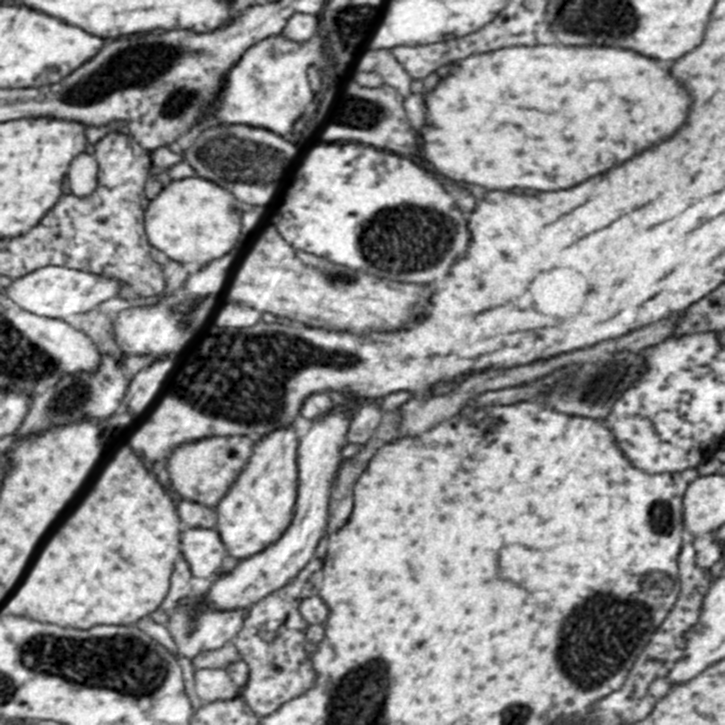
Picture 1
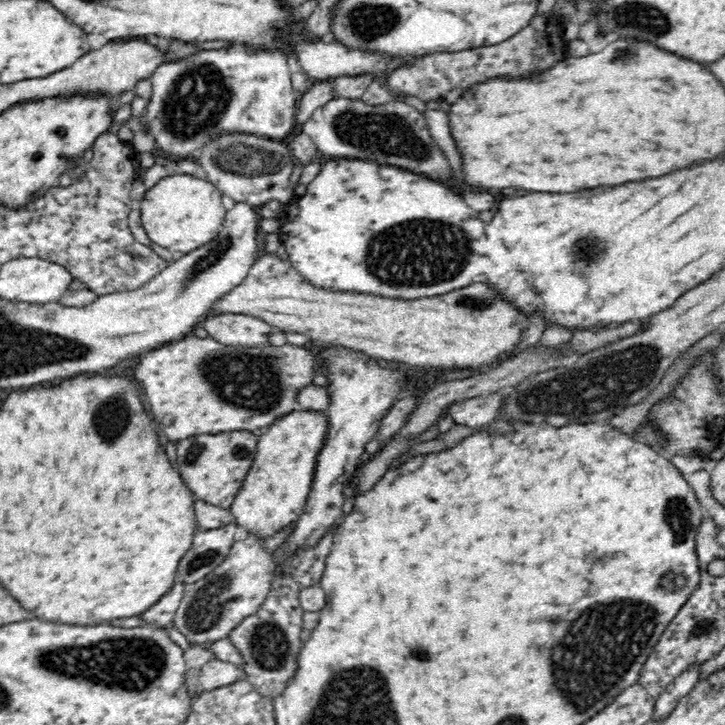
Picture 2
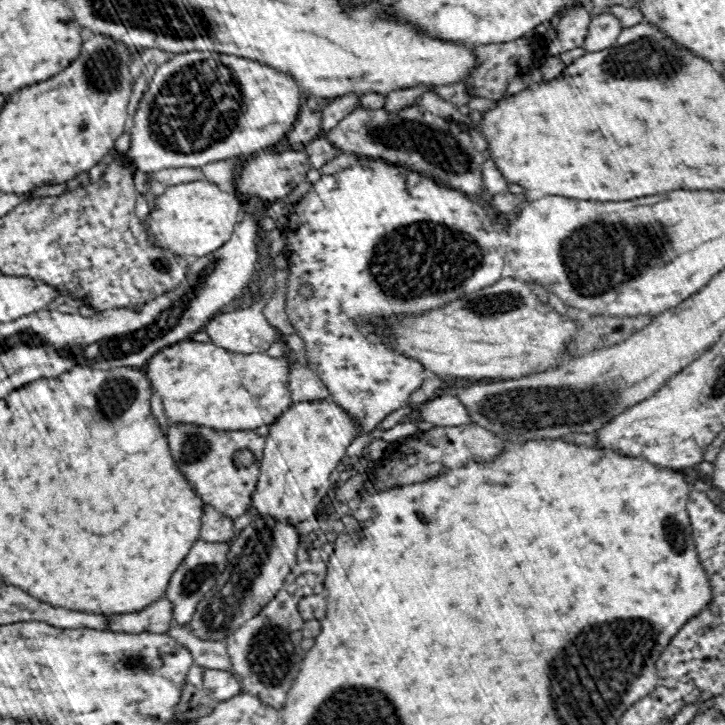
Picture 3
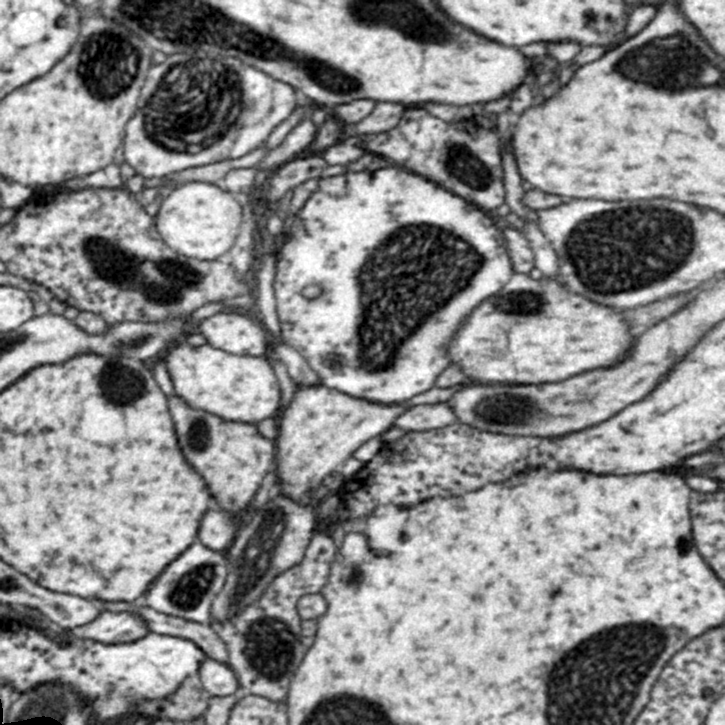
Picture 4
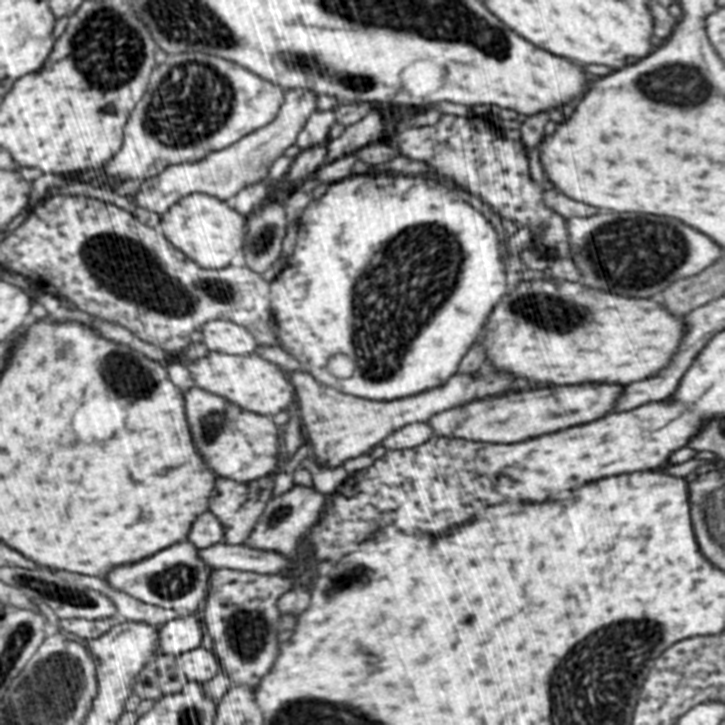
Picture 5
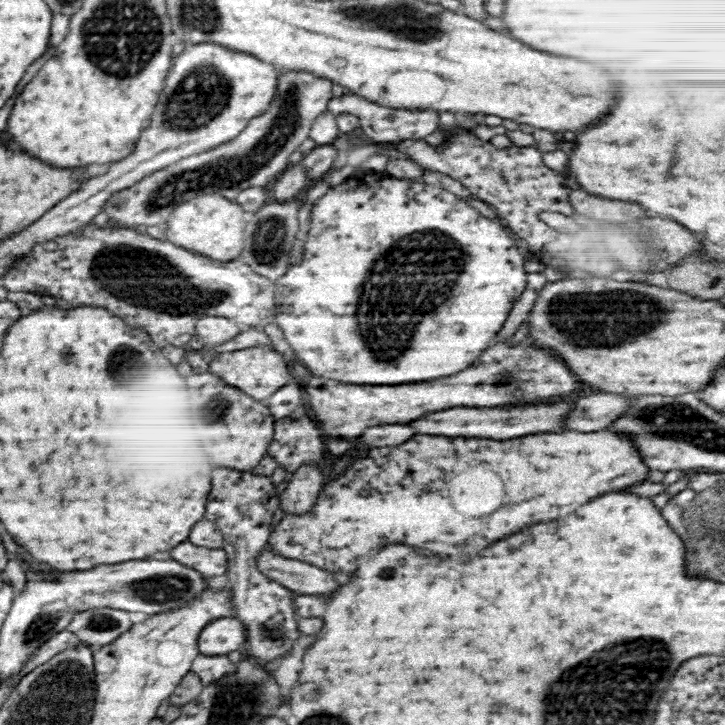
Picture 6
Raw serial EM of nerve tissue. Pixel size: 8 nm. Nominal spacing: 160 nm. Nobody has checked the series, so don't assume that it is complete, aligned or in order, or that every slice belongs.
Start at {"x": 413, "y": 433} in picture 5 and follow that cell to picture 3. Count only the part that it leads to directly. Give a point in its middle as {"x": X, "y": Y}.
{"x": 446, "y": 411}

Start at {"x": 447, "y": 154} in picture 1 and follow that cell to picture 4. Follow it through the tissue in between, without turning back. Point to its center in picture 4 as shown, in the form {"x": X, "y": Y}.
{"x": 701, "y": 131}

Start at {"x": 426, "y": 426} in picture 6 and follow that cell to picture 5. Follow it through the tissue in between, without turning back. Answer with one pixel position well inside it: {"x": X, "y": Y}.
{"x": 511, "y": 420}

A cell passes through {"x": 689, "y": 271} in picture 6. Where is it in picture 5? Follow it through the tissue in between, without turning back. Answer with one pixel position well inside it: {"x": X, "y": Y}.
{"x": 691, "y": 292}

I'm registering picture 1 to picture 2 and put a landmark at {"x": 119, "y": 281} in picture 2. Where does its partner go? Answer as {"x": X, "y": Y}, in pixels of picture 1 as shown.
{"x": 134, "y": 296}

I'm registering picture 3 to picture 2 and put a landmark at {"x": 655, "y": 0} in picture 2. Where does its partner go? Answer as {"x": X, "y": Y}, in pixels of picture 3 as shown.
{"x": 644, "y": 0}

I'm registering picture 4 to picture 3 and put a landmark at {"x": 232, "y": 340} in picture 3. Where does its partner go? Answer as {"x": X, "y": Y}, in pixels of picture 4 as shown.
{"x": 232, "y": 340}

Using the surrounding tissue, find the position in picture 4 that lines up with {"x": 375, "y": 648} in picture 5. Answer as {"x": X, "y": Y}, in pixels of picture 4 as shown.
{"x": 377, "y": 652}

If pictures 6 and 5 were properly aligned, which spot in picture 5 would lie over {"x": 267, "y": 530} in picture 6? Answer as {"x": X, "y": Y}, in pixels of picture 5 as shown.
{"x": 264, "y": 528}

